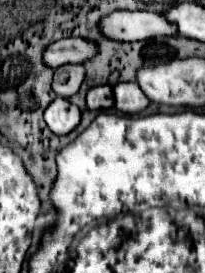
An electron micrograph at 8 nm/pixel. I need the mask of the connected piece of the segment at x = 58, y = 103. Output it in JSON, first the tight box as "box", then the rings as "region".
{"box":[45,98,81,136],"region":[[[55,98],[45,110],[45,122],[49,130],[57,136],[69,134],[79,124],[79,120],[81,120],[79,108],[63,98]]]}

